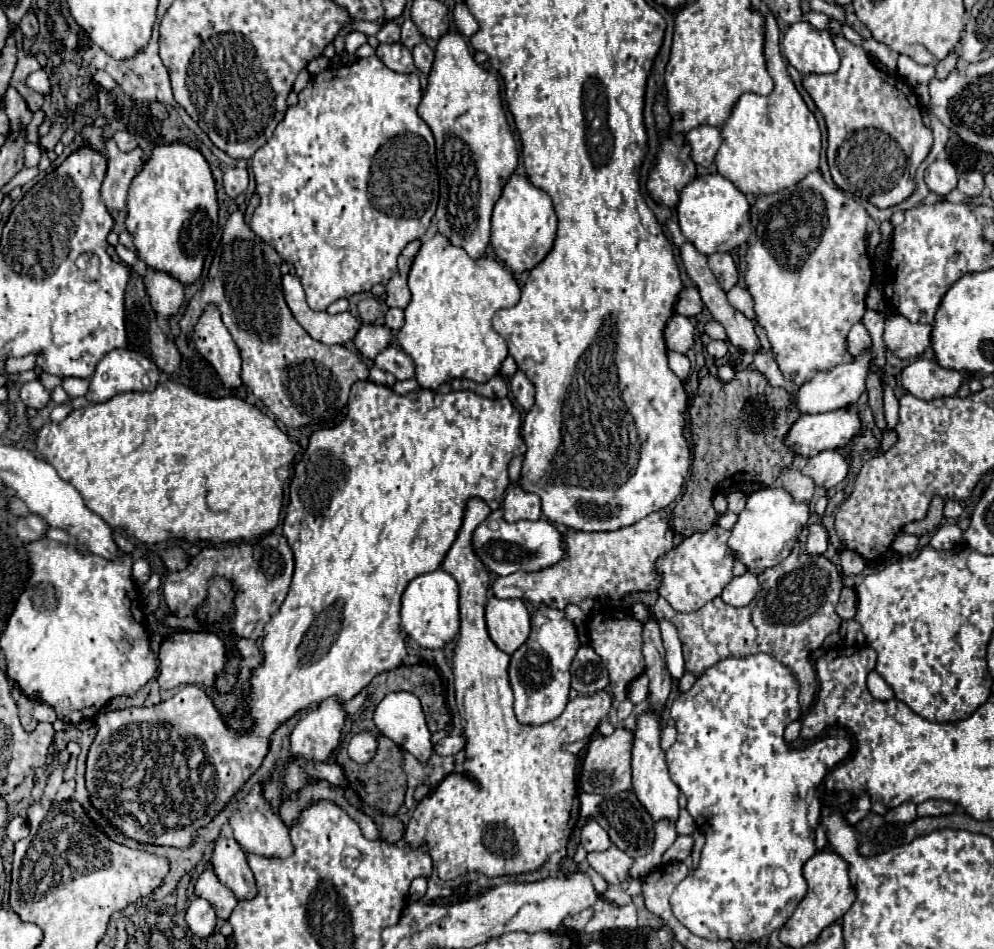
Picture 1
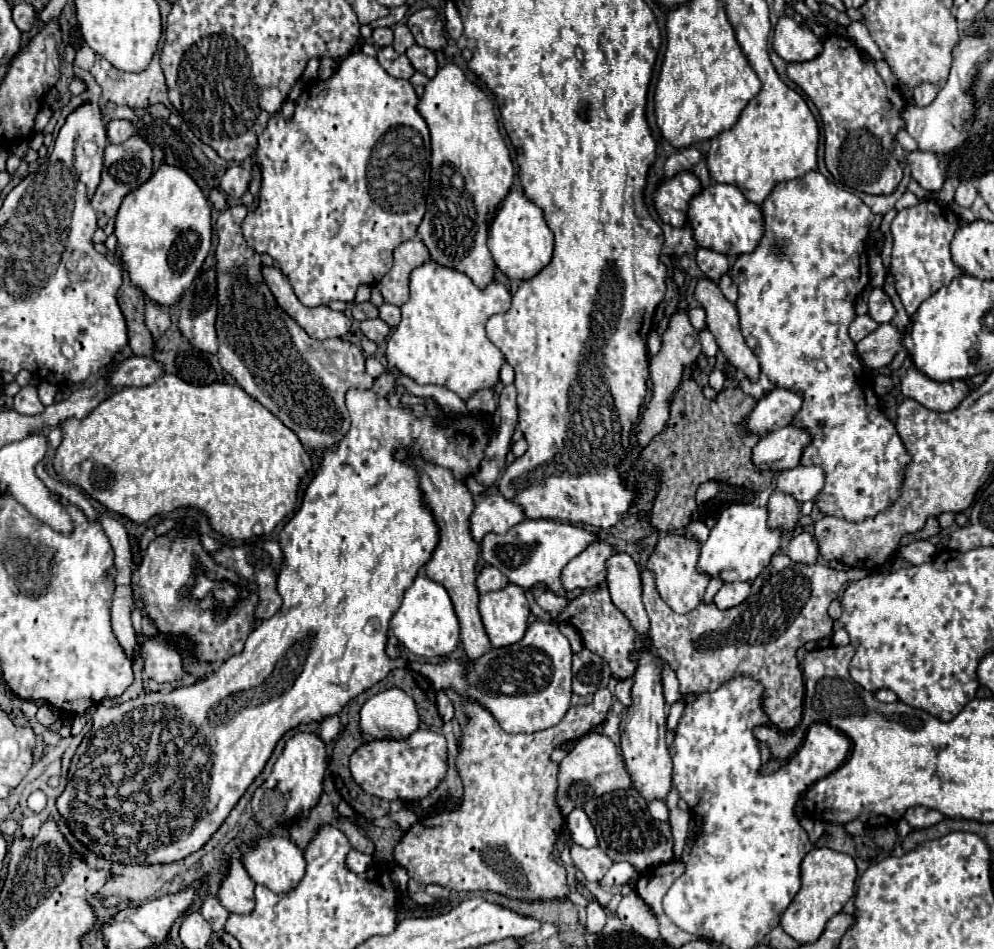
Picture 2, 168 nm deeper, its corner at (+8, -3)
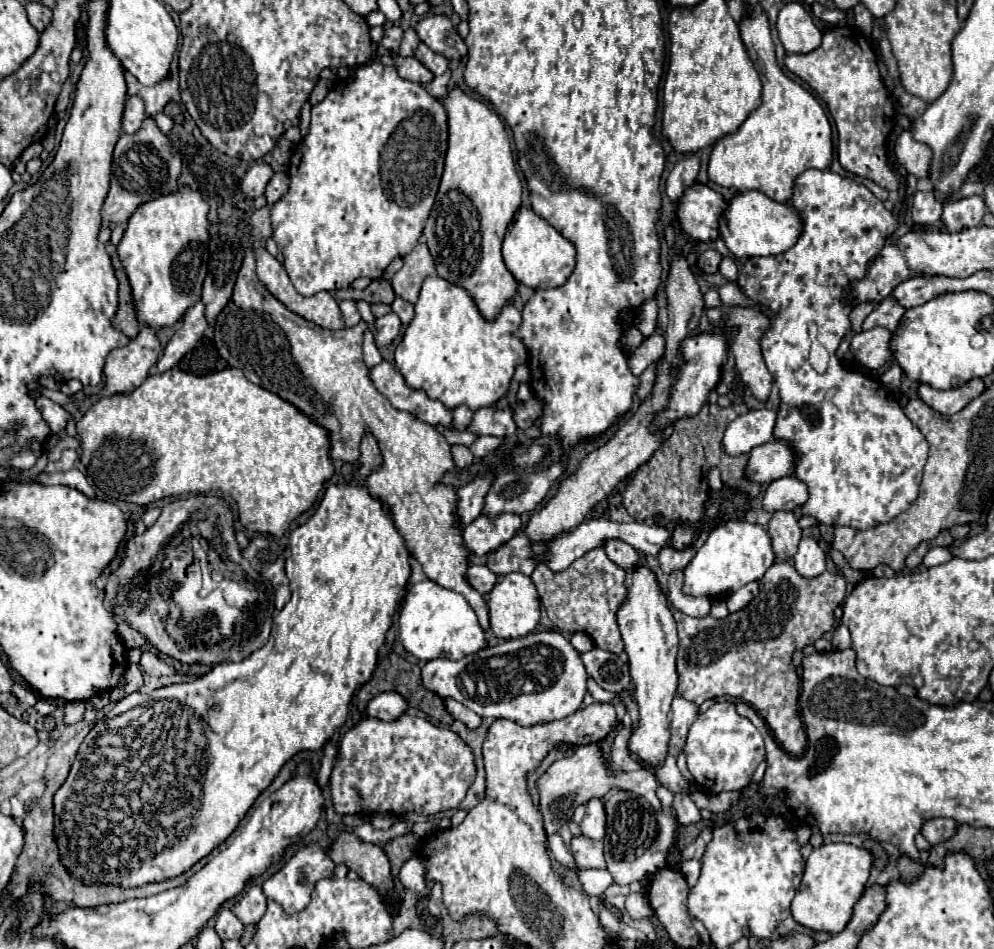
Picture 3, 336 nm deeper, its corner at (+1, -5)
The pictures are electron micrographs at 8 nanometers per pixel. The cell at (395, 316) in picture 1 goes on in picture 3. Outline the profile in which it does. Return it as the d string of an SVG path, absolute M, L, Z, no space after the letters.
M396 297L396 299L394 299L392 309L394 309L394 313L400 317L400 321L402 321L404 327L406 327L406 325L412 321L412 317L414 317L414 305L408 303L408 301L404 301L402 297Z

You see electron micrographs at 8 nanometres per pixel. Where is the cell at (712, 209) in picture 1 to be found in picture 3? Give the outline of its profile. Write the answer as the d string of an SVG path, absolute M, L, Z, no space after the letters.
M748 191L736 195L728 201L724 211L724 221L720 225L722 239L726 241L728 249L740 257L760 257L760 255L778 255L788 251L802 233L800 213L792 209L792 205L772 201L760 191Z

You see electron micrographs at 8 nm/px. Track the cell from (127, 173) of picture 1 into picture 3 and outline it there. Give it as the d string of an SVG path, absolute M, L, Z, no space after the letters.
M146 117L136 133L122 133L112 161L110 193L102 207L102 219L126 225L136 207L156 197L178 191L178 177L182 173L182 157L170 145L170 139L156 127L154 117Z

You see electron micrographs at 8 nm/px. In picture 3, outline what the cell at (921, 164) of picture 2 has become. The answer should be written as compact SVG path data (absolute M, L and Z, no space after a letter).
M904 129L896 141L894 141L894 155L896 161L912 175L916 177L928 177L930 171L930 161L932 161L932 151L928 145L912 139L910 129Z

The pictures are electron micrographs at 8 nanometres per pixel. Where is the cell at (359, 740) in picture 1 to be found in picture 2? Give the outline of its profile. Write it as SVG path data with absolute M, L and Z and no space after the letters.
M419 729L405 741L373 741L359 747L349 761L351 775L367 793L383 799L423 799L447 771L447 743L441 733Z

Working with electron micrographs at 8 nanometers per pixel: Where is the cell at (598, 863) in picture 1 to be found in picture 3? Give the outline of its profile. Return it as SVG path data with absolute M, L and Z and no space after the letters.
M584 835L572 837L570 851L582 869L606 869L606 861L602 855L602 841L592 841Z

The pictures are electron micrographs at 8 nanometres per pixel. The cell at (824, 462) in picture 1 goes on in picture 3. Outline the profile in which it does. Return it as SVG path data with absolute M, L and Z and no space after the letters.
M782 477L766 485L762 497L762 509L768 513L792 511L806 503L808 487L796 477Z

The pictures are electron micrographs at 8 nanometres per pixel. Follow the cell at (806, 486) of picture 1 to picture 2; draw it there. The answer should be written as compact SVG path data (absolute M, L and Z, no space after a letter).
M773 491L769 497L769 527L779 527L781 531L793 529L799 521L801 507L793 495L785 495L781 491Z

